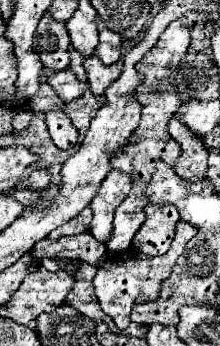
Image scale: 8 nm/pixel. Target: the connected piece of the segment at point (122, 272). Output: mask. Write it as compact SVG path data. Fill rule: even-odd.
M179 221L177 227L175 227L173 243L171 243L171 247L165 255L150 257L131 248L121 257L107 258L97 268L97 275L93 279L95 295L97 295L97 301L101 305L101 311L113 319L117 329L125 329L129 325L129 315L131 315L131 309L133 309L135 303L147 303L147 301L153 301L153 299L159 297L161 283L171 275L177 257L183 253L185 243L189 239L193 239L195 233L197 233L197 229L193 225L189 225L185 221Z

